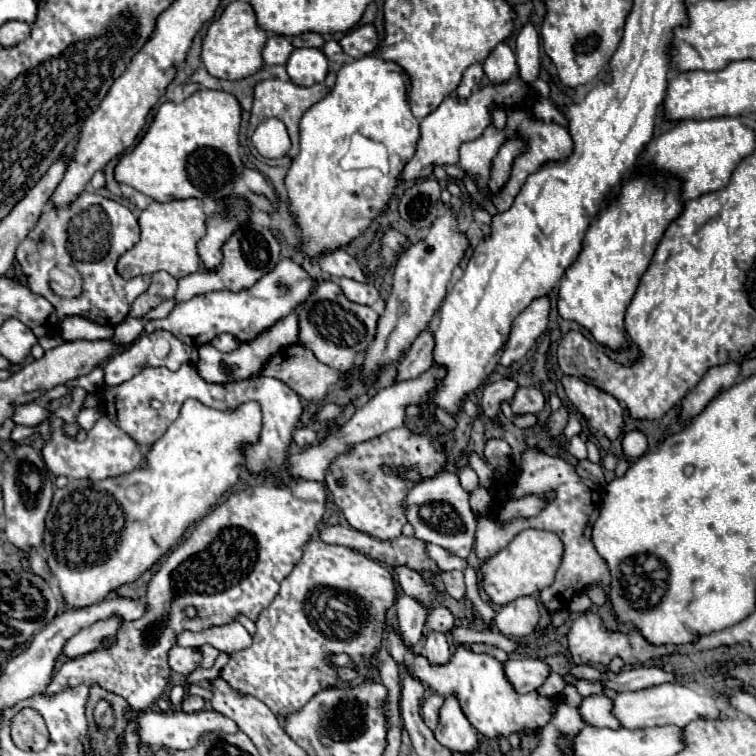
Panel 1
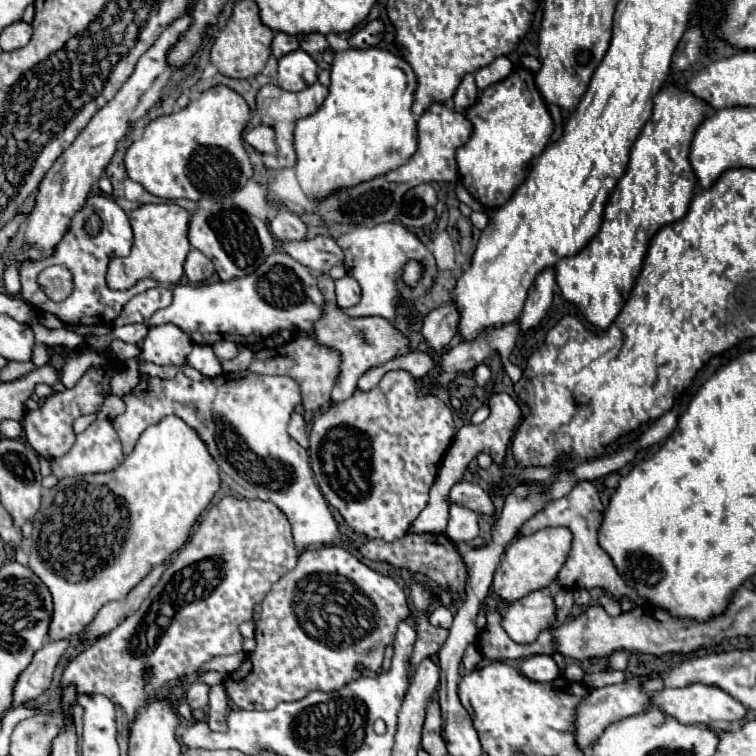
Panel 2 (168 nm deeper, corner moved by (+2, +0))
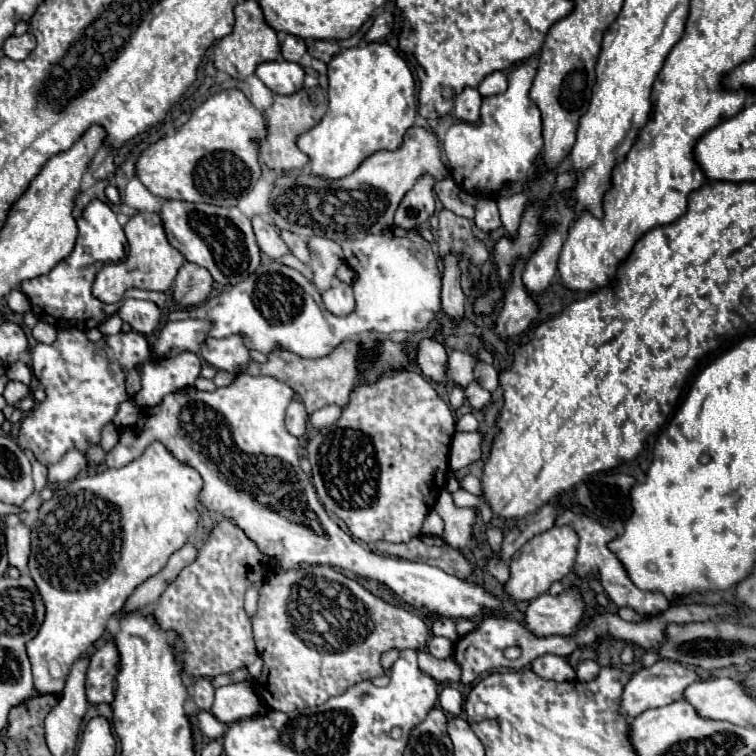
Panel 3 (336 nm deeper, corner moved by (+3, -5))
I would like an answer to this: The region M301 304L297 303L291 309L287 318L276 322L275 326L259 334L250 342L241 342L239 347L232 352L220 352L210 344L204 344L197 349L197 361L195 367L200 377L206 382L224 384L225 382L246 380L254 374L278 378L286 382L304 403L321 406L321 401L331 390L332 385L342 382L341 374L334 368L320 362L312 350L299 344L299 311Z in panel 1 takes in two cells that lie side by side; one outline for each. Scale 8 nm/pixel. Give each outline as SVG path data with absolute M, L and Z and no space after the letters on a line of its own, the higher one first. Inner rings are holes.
M297 303L297 306L294 304L287 318L276 322L275 326L270 327L269 330L265 330L263 334L259 334L252 341L239 343L239 347L232 352L220 352L220 350L212 346L212 343L199 346L197 349L197 361L194 364L198 374L206 382L215 384L246 380L246 378L251 378L254 374L258 374L262 371L266 361L271 356L274 356L274 354L279 353L280 349L299 343L300 309L300 303Z
M299 343L280 349L279 353L274 354L266 361L259 373L286 382L303 399L304 403L310 402L310 404L316 404L316 407L321 406L320 402L331 390L332 385L342 382L341 374L338 371L320 362L312 350Z

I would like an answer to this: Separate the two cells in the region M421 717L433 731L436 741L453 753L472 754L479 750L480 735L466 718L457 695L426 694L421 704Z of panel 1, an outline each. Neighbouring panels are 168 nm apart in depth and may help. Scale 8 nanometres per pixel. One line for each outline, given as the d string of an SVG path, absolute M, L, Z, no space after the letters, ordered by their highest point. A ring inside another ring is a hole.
M430 692L426 694L421 704L421 717L430 730L434 731L438 726L439 713L443 706L444 697Z
M455 694L444 697L439 713L439 722L433 731L436 741L452 752L472 754L479 750L480 735L470 724Z

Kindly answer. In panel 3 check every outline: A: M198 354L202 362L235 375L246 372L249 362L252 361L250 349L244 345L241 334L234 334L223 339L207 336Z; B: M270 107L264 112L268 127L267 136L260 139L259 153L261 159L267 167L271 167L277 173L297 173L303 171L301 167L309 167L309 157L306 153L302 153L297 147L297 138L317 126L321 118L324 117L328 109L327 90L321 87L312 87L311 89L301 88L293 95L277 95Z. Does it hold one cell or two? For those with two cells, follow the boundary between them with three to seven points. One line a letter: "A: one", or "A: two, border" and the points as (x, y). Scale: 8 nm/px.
A: one
B: one

